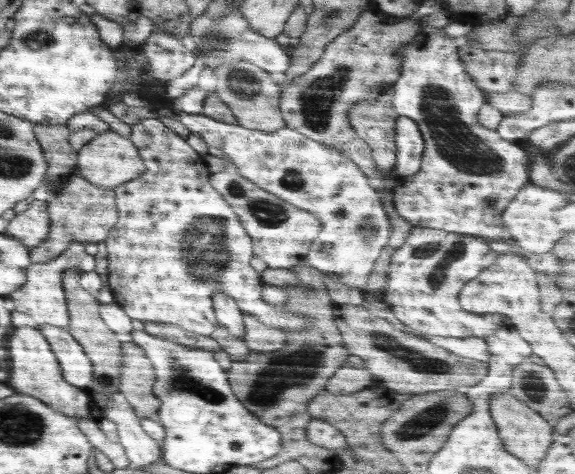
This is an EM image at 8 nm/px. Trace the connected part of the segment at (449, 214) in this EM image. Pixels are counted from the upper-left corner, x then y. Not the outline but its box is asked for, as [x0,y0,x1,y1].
[392,25,530,240]

